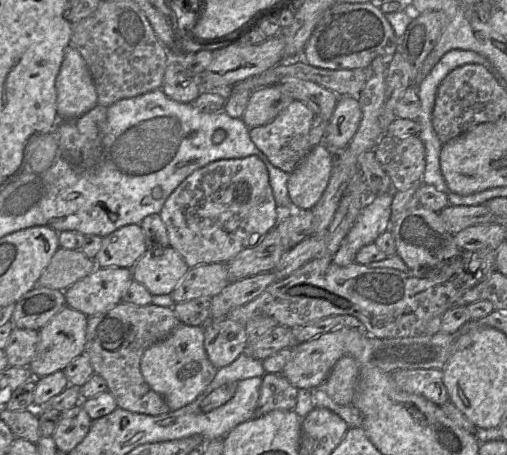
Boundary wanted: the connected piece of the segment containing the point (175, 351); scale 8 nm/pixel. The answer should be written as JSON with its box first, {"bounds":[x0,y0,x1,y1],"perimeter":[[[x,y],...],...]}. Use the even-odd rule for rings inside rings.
{"bounds":[140,323,217,410],"perimeter":[[[180,323],[166,338],[149,346],[140,361],[140,371],[148,385],[160,394],[170,410],[183,407],[204,391],[217,368],[204,348],[204,327]]]}

